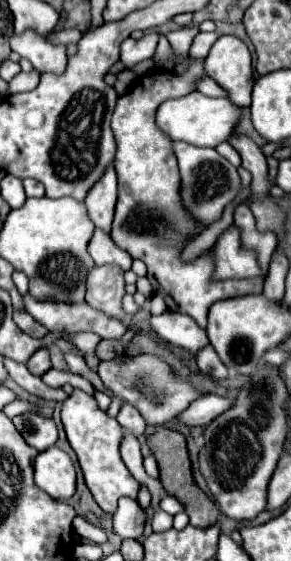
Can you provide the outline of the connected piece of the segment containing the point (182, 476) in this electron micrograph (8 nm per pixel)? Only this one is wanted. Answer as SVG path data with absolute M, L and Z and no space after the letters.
M158 428L152 436L148 436L148 446L158 462L158 470L160 470L160 482L164 486L164 490L178 498L180 502L184 502L186 506L186 514L190 516L190 524L196 528L208 528L212 524L216 524L220 510L218 504L214 500L210 500L196 484L194 476L192 476L192 462L188 456L188 448L186 448L186 438L180 432L170 432L166 428Z

